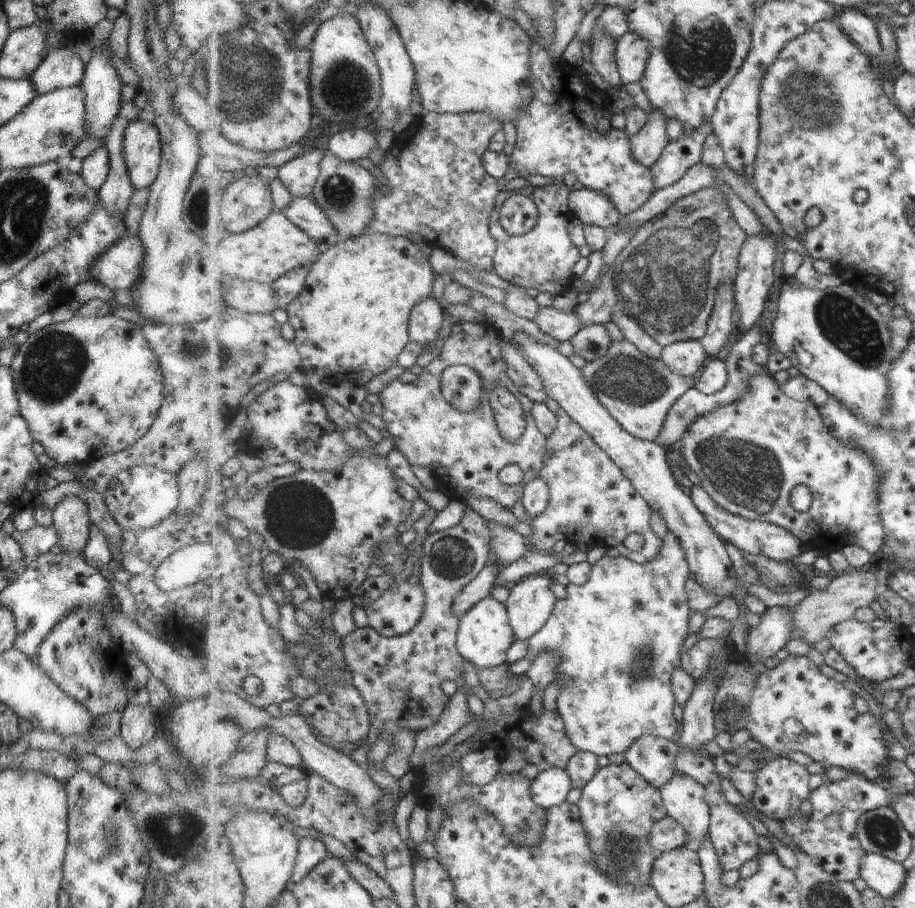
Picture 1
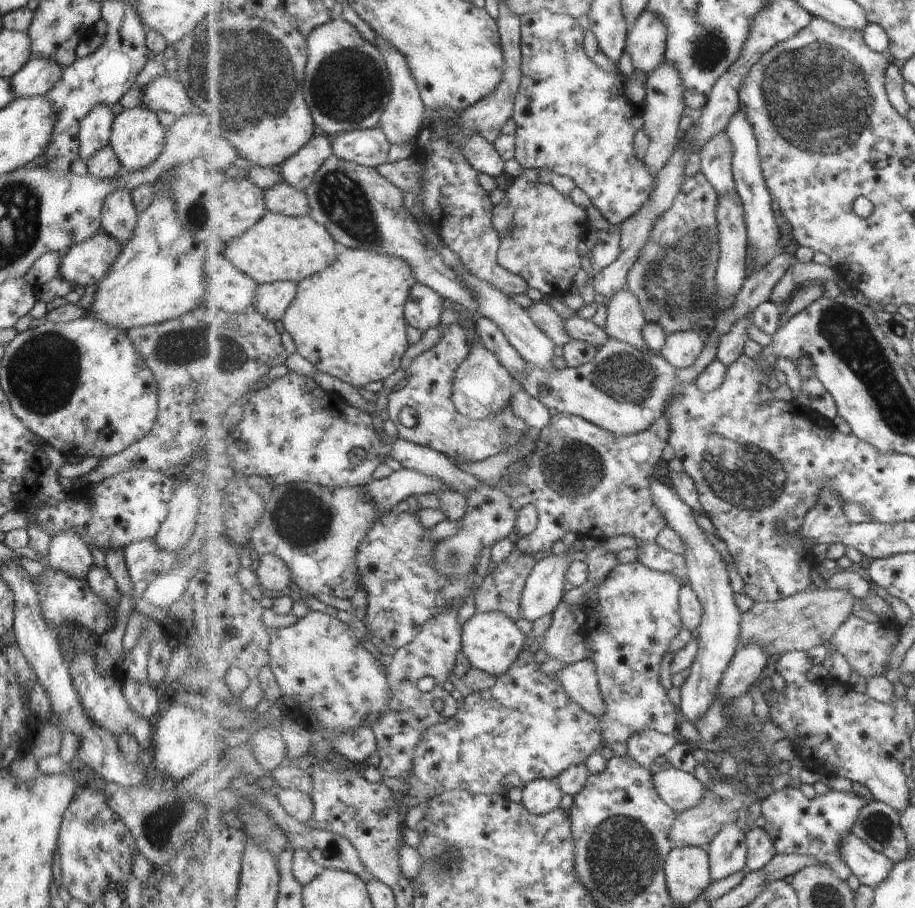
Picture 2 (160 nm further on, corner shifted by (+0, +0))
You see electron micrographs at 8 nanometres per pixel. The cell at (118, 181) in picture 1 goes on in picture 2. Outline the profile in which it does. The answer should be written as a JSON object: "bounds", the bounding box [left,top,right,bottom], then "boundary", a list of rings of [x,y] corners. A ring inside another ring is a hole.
{"bounds":[100,189,138,245],"boundary":[[[117,189],[103,199],[100,212],[100,231],[112,236],[122,245],[133,234],[138,212],[132,203],[130,190]]]}

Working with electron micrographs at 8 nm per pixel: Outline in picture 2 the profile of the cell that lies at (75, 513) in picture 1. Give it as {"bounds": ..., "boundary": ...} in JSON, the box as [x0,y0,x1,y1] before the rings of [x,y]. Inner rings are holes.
{"bounds":[47,528,93,579],"boundary":[[[70,528],[50,538],[47,553],[48,566],[68,577],[85,579],[93,560],[84,540]]]}

